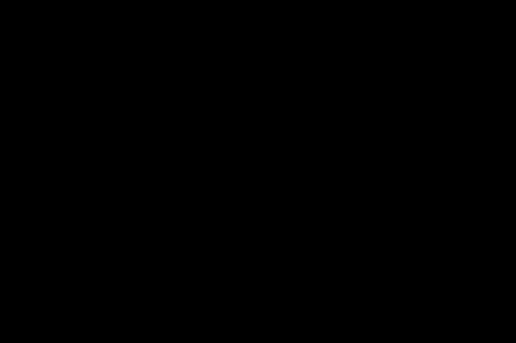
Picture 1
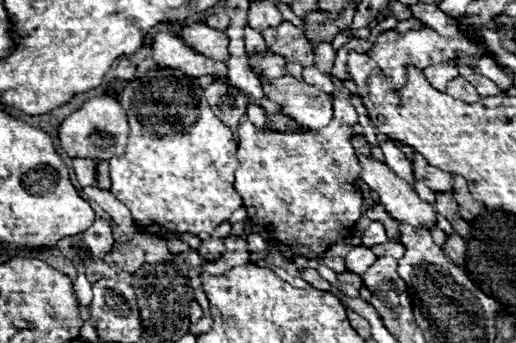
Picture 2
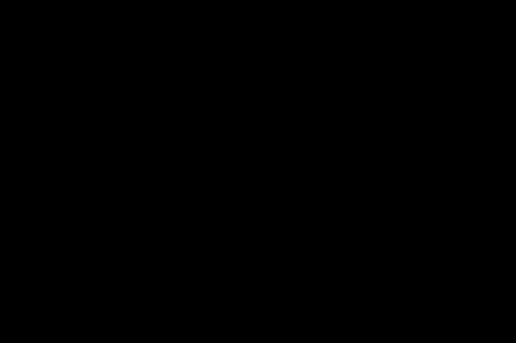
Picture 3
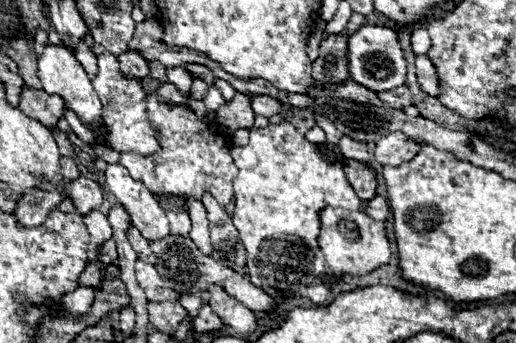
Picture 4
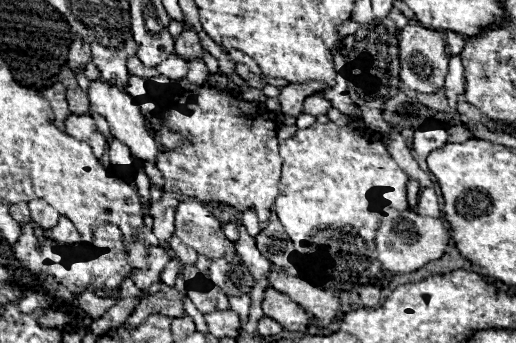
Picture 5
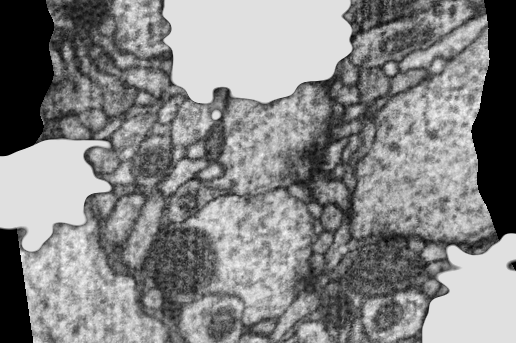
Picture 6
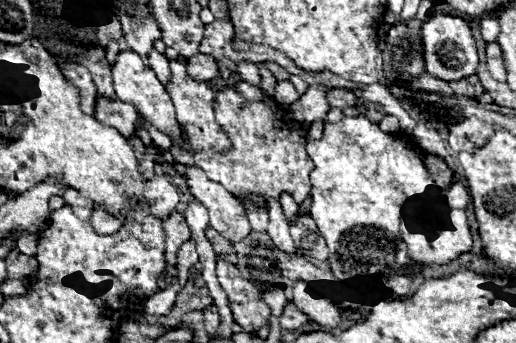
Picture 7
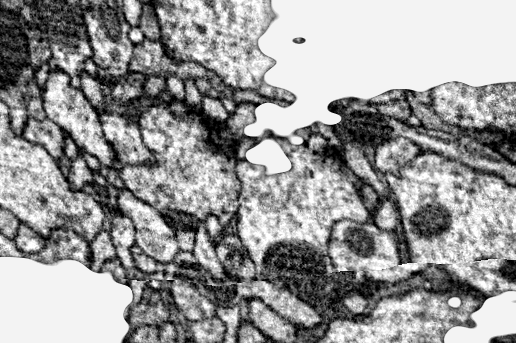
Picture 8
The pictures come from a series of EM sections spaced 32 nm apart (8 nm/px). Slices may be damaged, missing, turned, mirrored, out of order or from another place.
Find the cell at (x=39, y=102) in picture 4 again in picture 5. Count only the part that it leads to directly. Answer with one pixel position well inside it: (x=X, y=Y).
(x=82, y=127)

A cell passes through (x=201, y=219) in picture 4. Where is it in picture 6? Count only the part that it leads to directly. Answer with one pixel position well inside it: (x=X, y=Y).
(x=186, y=170)

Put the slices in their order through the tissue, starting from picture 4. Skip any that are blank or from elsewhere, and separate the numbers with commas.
4, 7, 8, 6, 5, 2

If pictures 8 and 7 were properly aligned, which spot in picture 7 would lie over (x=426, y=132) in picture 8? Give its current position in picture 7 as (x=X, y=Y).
(x=498, y=111)

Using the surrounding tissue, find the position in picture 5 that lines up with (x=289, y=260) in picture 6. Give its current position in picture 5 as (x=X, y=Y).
(x=350, y=154)

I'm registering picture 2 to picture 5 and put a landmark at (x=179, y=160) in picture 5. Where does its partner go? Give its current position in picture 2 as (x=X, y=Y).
(x=338, y=169)

